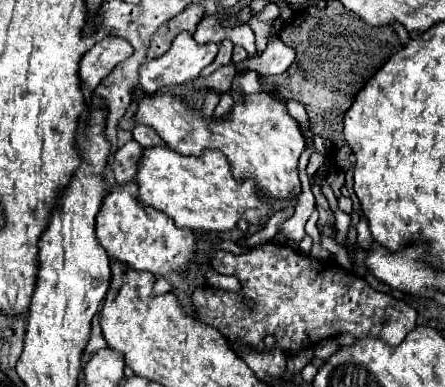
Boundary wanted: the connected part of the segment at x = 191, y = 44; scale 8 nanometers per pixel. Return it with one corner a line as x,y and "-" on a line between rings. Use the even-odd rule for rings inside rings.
181,32
181,34
173,40
171,48
169,48
163,56
141,64
141,68
139,68
139,86
141,86
141,90
143,90
145,94
155,94
155,92
161,90
161,88
185,84
185,82
197,78
199,72
215,60
217,50
219,50
219,44
213,44
213,42
209,42
209,44
197,44
191,34

